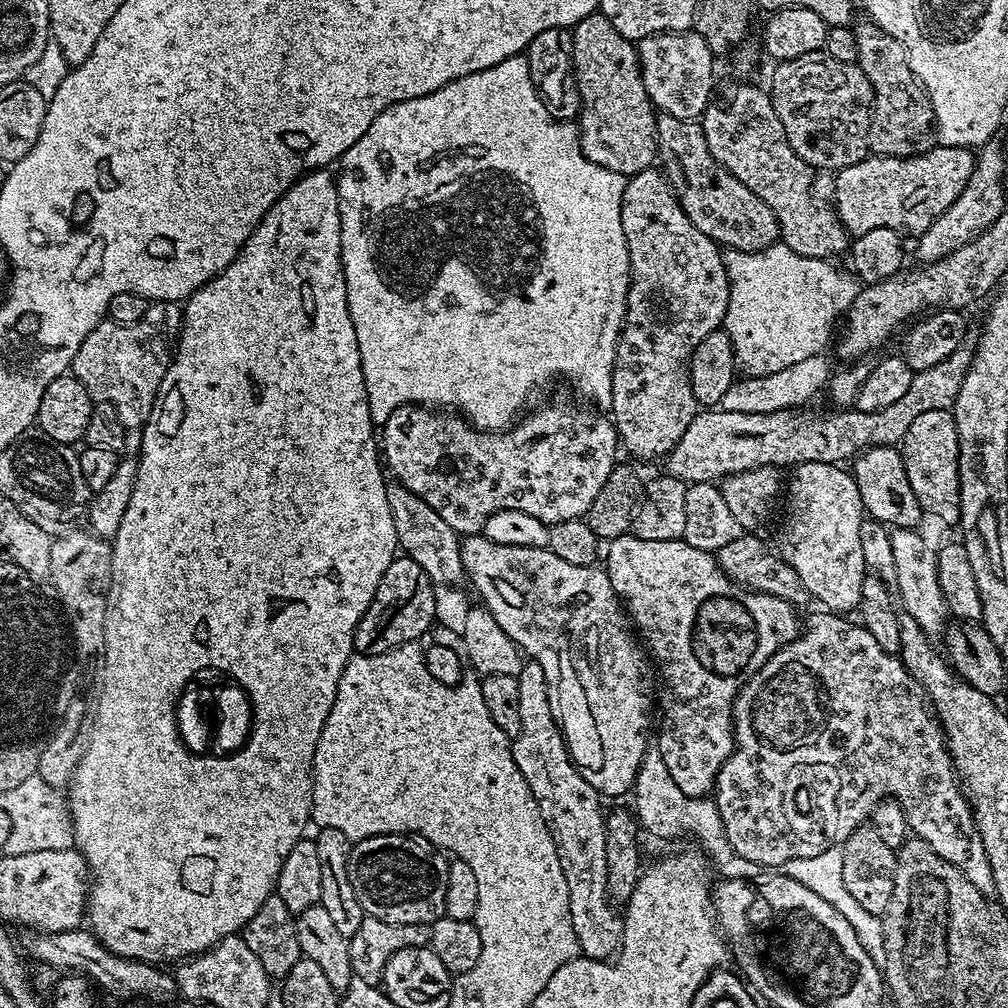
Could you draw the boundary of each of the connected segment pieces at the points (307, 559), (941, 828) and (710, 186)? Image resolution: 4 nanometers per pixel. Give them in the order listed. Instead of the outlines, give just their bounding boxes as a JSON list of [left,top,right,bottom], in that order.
[[66,170,398,965],[714,614,996,893],[656,112,780,252]]

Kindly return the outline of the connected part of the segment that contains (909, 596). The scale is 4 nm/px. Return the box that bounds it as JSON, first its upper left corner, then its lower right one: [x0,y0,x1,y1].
[890,528,950,638]

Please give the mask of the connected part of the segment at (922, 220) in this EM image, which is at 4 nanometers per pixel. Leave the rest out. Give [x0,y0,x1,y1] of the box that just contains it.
[834,143,976,237]

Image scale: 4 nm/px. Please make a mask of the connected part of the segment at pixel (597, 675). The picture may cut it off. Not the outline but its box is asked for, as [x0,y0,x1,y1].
[460,534,654,797]

